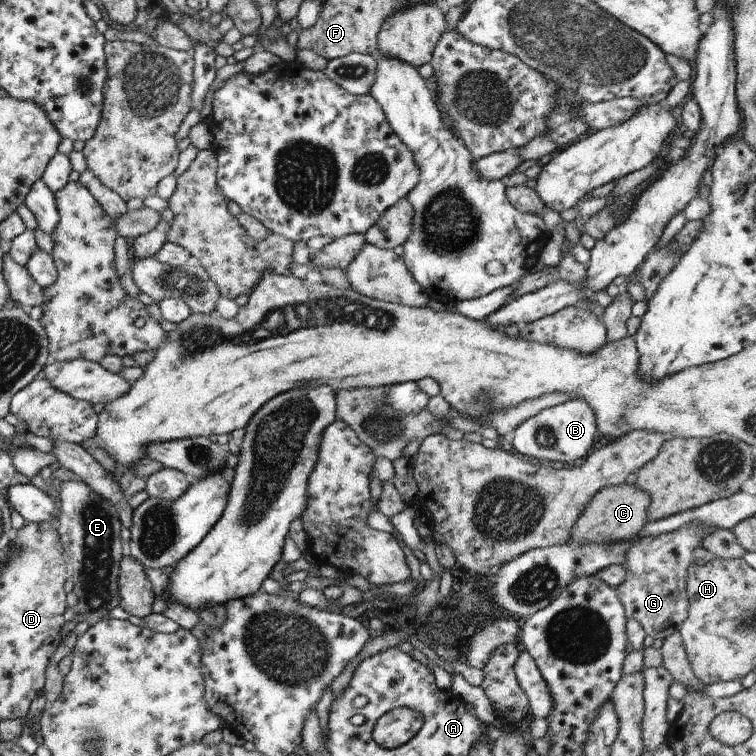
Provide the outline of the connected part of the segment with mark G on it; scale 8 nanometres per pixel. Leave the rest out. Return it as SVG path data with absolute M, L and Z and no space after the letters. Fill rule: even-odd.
M683 527L656 537L643 537L625 553L626 575L616 588L627 619L636 620L653 640L677 632L687 616L688 600L685 580L688 566L693 562L693 548L700 546L703 535L714 531L703 527Z

